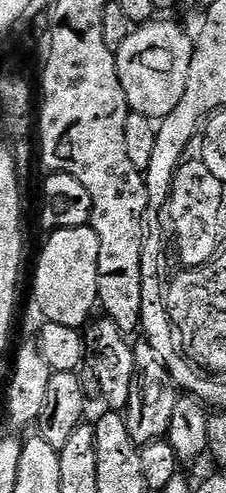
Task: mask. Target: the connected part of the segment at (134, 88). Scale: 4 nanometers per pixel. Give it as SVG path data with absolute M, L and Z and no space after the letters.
M152 19L137 28L130 30L123 45L116 48L116 72L119 73L119 85L123 85L123 93L129 102L130 112L141 114L143 117L160 121L166 119L179 105L183 97L183 89L187 89L187 75L190 73L191 57L193 56L194 38L177 23L173 21L159 21Z

